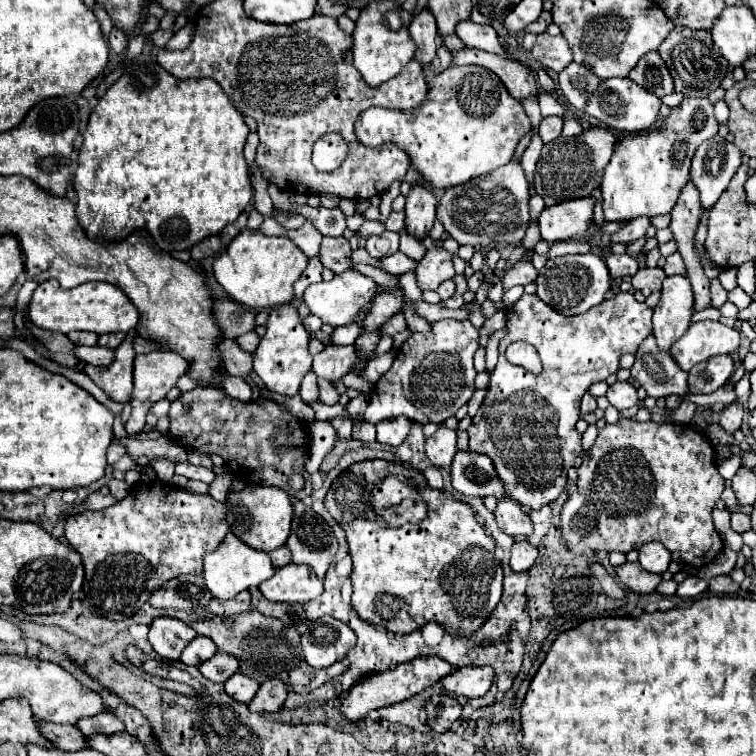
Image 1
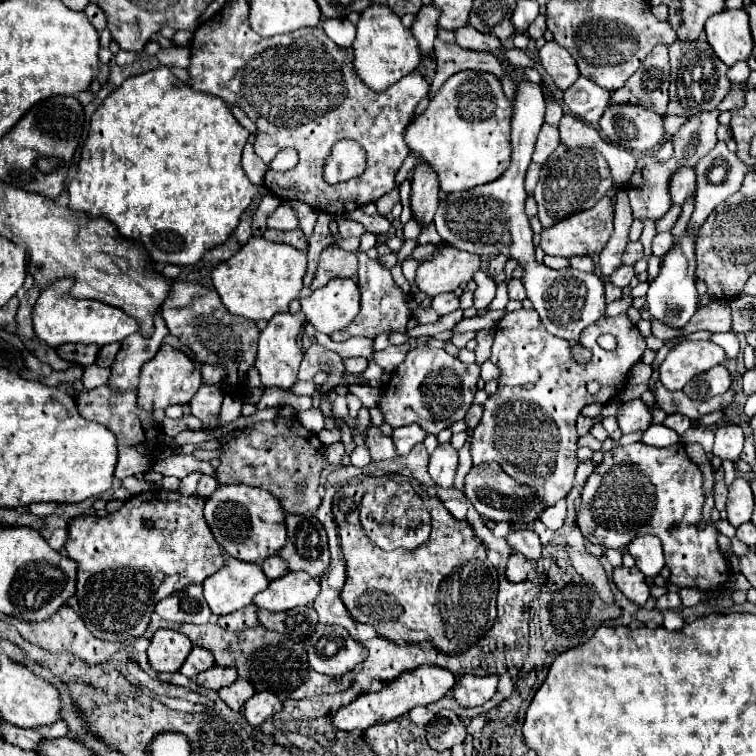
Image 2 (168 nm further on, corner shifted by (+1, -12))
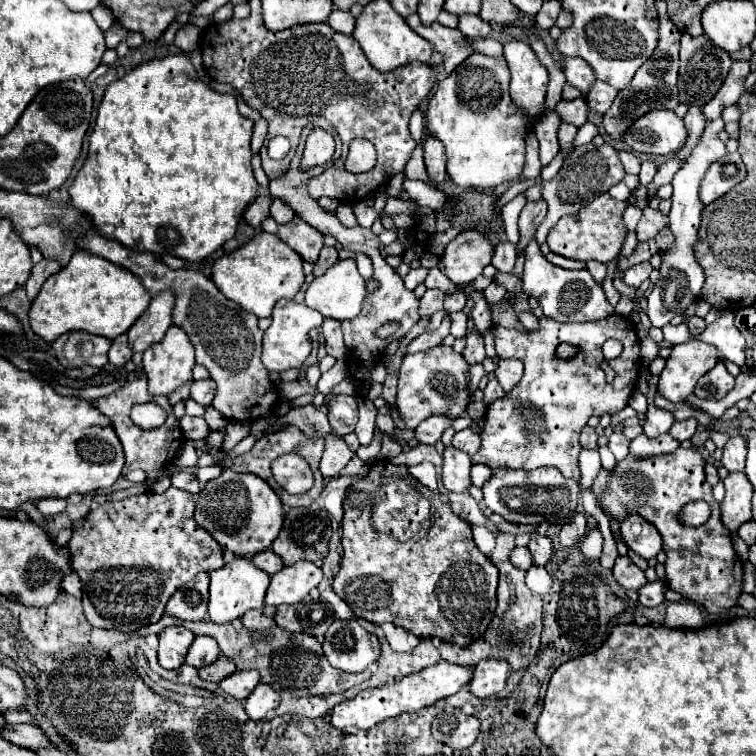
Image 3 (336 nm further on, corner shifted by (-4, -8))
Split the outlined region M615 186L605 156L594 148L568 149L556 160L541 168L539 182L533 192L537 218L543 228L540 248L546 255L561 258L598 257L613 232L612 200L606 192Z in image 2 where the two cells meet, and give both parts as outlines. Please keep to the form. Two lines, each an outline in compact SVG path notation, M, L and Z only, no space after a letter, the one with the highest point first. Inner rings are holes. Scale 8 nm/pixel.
M589 147L568 149L556 160L550 160L546 168L540 169L539 182L533 192L540 225L543 229L551 228L566 217L593 208L613 186L615 184L605 156Z
M603 196L593 208L573 214L573 216L566 217L565 220L559 221L551 228L543 229L542 239L539 243L540 248L546 255L561 258L572 258L574 256L598 257L606 247L613 232L615 209L612 206L612 200L608 196Z

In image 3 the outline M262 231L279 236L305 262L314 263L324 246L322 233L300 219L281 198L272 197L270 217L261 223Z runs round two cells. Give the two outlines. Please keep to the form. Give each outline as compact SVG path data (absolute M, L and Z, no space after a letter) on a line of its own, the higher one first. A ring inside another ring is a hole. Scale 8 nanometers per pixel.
M272 197L270 205L270 217L278 224L288 224L295 217L296 212L284 203L281 198Z
M295 215L288 224L278 224L273 218L267 217L261 223L262 231L279 236L295 253L299 253L305 262L314 263L324 246L322 233Z

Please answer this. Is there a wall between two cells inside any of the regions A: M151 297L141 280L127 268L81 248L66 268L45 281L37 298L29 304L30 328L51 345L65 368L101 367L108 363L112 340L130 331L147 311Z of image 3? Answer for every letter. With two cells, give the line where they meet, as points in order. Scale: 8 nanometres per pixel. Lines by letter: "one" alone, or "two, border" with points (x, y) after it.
A: two, border (111, 341), (103, 335), (83, 330), (72, 330), (61, 334), (50, 344)

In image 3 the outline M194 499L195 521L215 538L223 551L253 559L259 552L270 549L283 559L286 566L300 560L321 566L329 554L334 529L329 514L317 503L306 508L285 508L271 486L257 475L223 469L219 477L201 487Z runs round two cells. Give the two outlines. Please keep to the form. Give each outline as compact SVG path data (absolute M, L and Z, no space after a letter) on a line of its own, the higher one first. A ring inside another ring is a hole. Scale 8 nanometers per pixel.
M223 469L223 473L219 477L201 487L201 492L195 494L194 499L196 504L195 521L215 538L223 551L229 551L237 556L253 559L253 556L258 555L259 552L270 549L273 541L283 529L286 508L271 486L257 475Z
M317 503L311 506L286 508L285 521L283 529L273 544L270 550L278 554L286 566L291 566L300 560L313 562L321 566L327 554L329 554L329 541L334 529L334 521L330 519L329 514L322 510Z

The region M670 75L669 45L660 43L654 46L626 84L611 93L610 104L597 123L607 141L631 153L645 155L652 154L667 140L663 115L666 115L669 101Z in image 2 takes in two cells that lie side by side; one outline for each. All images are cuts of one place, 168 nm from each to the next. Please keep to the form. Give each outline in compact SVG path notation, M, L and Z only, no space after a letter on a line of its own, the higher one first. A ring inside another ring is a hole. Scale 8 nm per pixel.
M658 44L646 56L638 71L619 90L611 93L611 105L634 105L666 115L671 67L669 45Z
M609 104L597 128L607 141L637 155L652 154L668 138L663 116L642 106Z

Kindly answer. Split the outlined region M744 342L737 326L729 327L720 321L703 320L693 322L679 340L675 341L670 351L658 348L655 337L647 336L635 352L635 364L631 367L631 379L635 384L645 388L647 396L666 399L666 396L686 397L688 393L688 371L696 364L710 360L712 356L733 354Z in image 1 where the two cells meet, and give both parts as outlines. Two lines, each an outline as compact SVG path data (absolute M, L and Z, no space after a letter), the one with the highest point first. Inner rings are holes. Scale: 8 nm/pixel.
M703 320L689 325L687 332L671 346L670 353L682 370L689 371L712 356L733 354L743 342L737 326L729 327L720 321Z
M647 336L635 352L635 364L631 367L631 379L645 388L647 396L666 399L666 396L686 397L688 371L676 364L670 351L658 348L655 337Z

